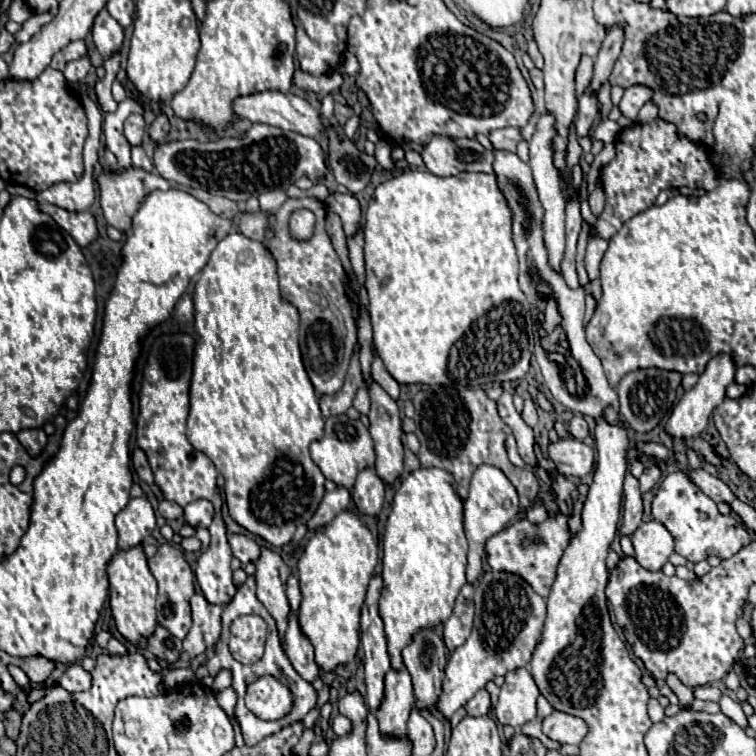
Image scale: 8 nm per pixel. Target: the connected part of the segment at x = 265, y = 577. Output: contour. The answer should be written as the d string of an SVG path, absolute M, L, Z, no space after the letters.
M262 549L262 555L256 561L258 599L274 617L282 643L284 643L284 633L286 633L288 615L290 615L290 605L286 597L286 581L290 573L292 573L290 567L282 561L278 553L270 549Z

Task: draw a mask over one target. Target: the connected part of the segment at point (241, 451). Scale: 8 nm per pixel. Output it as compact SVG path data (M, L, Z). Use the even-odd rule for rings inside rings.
M230 233L212 251L210 261L206 263L206 267L202 269L202 273L196 279L194 309L196 309L194 311L194 317L196 317L194 327L198 333L198 341L196 341L196 351L194 351L194 371L192 371L192 385L190 385L189 391L190 409L186 423L186 437L192 443L192 447L202 451L204 455L208 455L212 459L212 463L216 465L216 469L222 473L222 477L225 479L224 497L230 517L238 525L248 529L252 535L262 537L270 545L276 545L276 547L286 545L292 541L296 527L308 523L308 519L318 509L318 505L324 497L324 481L326 481L322 471L310 459L310 443L324 435L324 419L322 419L322 413L318 407L318 397L314 393L314 387L312 387L312 383L304 371L304 365L302 365L298 341L299 313L294 305L286 303L280 297L276 261L274 261L272 253L262 243L252 241L252 239L244 237L242 233Z

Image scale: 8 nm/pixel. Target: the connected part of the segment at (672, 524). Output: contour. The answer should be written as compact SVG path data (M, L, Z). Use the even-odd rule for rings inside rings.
M684 469L672 471L662 479L660 489L652 499L652 517L672 533L676 541L676 553L692 563L708 559L708 555L732 557L738 549L752 541L750 533L740 521L736 521L736 517L722 515L716 503L708 495L700 493L696 485L692 485L692 479Z

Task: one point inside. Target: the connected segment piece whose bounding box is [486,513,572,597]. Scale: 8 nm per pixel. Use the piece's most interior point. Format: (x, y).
(532, 551)

